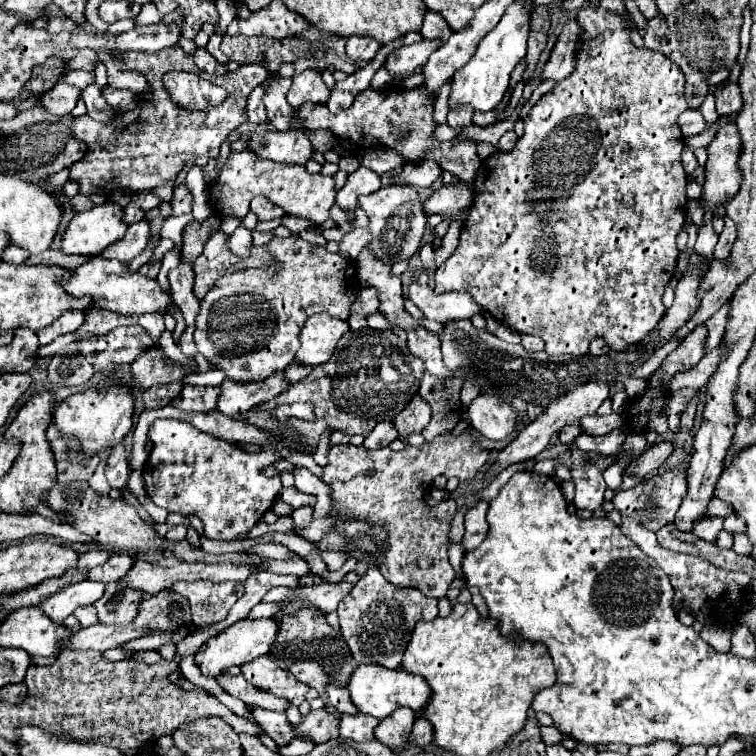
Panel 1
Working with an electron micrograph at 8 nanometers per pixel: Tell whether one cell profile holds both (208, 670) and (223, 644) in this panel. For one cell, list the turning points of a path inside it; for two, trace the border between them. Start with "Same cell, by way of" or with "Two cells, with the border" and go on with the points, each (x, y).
Same cell, by way of (216, 656)

